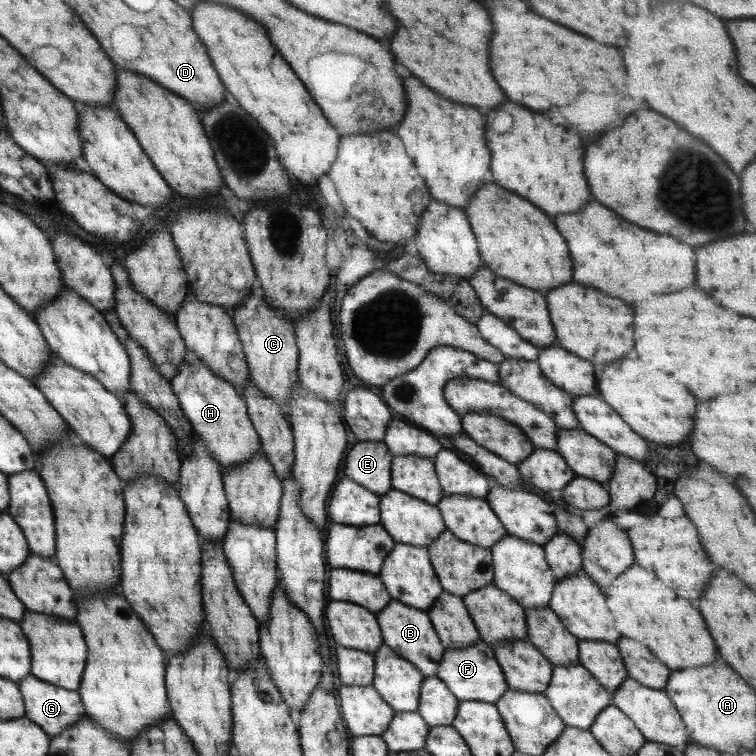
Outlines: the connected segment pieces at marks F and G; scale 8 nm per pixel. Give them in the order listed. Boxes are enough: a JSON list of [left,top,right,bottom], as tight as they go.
[[435,640,508,704],[17,674,84,739]]

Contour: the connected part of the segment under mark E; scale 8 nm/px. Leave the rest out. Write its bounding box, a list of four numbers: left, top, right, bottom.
[343,440,392,497]

